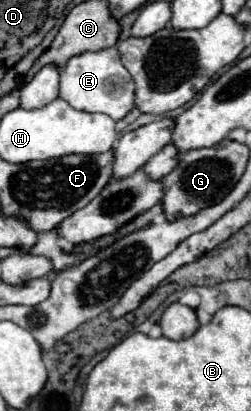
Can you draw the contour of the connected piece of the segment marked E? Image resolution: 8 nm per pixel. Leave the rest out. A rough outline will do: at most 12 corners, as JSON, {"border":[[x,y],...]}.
{"border":[[119,50],[71,56],[59,96],[121,120],[135,82]]}

